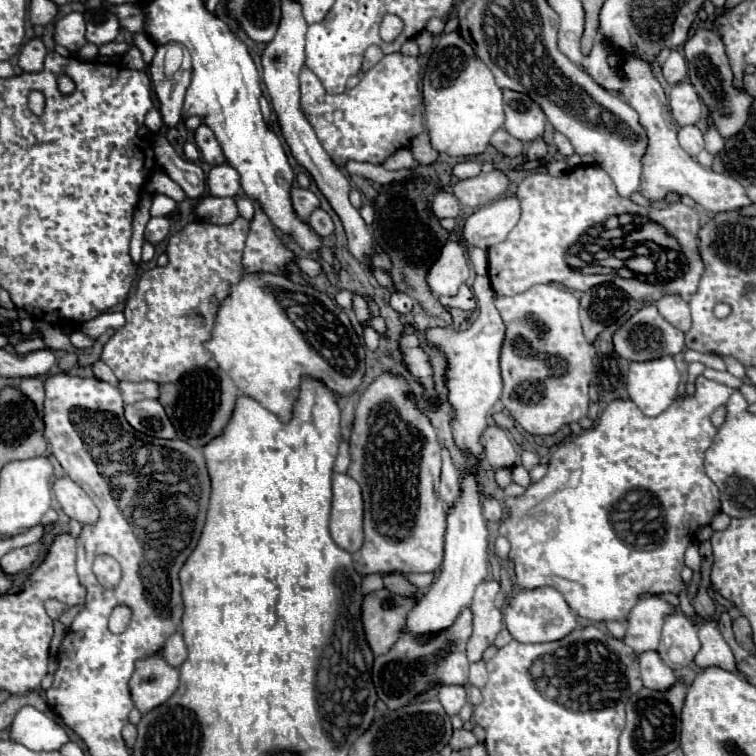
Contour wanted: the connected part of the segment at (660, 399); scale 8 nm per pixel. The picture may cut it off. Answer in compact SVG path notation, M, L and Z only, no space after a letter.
M671 356L649 360L645 364L633 362L627 376L627 392L635 406L645 416L659 416L677 398L681 374Z

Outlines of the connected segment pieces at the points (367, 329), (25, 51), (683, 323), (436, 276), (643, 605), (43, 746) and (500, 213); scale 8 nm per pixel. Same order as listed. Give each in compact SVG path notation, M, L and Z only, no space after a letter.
M363 324L363 338L365 338L365 346L367 346L369 350L375 350L375 348L379 346L379 334L377 334L377 330L375 330L373 326L369 326L369 324Z
M39 38L29 40L19 54L19 66L25 72L39 72L43 68L43 60L45 60L45 44Z
M663 296L663 298L659 298L657 300L657 310L661 312L661 316L669 324L679 328L681 332L687 332L691 328L689 304L685 300L681 300L681 296Z
M445 242L439 258L427 272L427 284L435 296L453 296L459 286L469 278L465 250L459 242Z
M647 596L639 600L627 618L627 634L623 642L629 644L637 654L655 650L665 618L673 612L677 612L677 608L661 596Z
M25 706L17 712L9 740L23 744L29 750L59 750L69 742L65 728L33 706Z
M515 194L503 196L483 208L479 208L475 214L471 214L465 220L463 236L465 236L467 244L489 250L491 246L495 246L507 238L507 234L519 222L519 216L521 216L519 198Z

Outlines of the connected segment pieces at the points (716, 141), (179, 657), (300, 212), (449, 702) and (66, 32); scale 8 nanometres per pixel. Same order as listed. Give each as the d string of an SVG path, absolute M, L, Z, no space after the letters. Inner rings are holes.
M709 114L707 116L707 132L705 132L705 150L711 154L717 154L719 150L723 150L723 146L725 146L725 138L717 130L717 126Z
M175 632L175 634L171 634L171 636L167 638L167 642L165 642L165 646L163 646L163 656L165 656L165 660L167 660L171 666L175 666L175 668L179 668L179 666L185 662L187 646L185 646L185 640L183 640L181 632Z
M293 188L291 190L291 202L293 202L293 210L299 218L307 218L315 208L319 208L319 200L311 190L305 188Z
M447 684L447 686L441 686L437 698L439 698L439 702L443 704L443 708L449 712L449 716L459 714L461 706L467 702L465 686L459 686L459 684Z
M71 12L55 24L55 42L65 46L69 52L79 50L85 40L85 18L81 12Z

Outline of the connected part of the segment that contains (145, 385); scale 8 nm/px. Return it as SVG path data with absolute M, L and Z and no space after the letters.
M121 382L119 384L121 396L125 404L133 404L145 398L157 398L159 396L159 384L157 382Z

